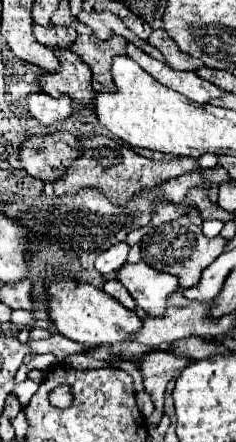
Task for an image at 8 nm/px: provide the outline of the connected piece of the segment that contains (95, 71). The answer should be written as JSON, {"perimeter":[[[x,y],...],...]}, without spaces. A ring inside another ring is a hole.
{"perimeter":[[[78,35],[70,43],[70,51],[76,53],[90,67],[94,91],[112,91],[112,55],[124,55],[124,45],[126,39],[120,35],[112,35],[106,41],[98,39],[96,35]]]}

